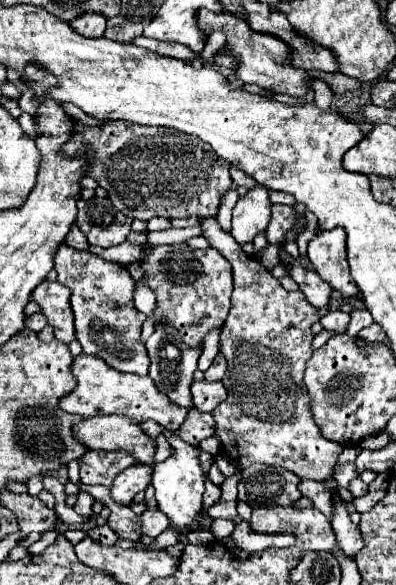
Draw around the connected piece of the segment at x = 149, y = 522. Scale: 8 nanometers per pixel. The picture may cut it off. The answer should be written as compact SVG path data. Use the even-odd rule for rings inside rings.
M159 509L157 511L145 511L141 515L141 529L143 529L143 535L149 535L149 537L157 537L159 533L163 533L167 527L171 525L169 517L165 513L161 513Z

